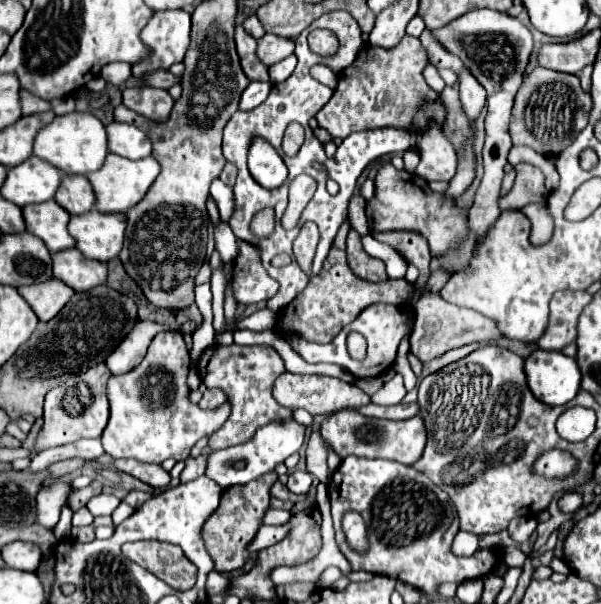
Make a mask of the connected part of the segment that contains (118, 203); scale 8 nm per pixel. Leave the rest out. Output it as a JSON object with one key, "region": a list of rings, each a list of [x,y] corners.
{"region":[[[107,154],[101,170],[95,170],[89,174],[89,182],[95,192],[95,208],[99,212],[125,212],[127,208],[135,206],[149,190],[149,186],[155,182],[161,166],[153,156],[141,158],[141,160],[129,160],[117,154]]]}

